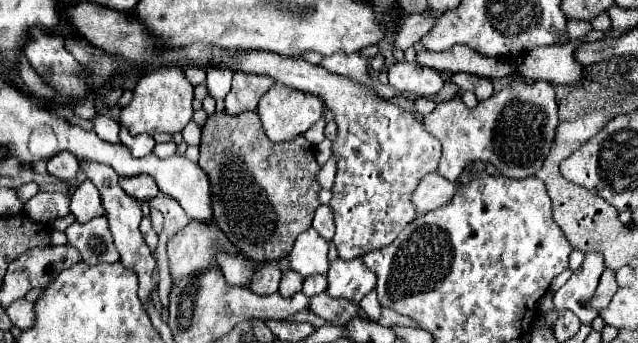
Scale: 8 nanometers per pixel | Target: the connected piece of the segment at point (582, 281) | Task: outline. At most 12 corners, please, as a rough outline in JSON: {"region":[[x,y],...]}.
{"region":[[587,251],[583,265],[555,293],[545,313],[555,325],[557,311],[569,309],[583,323],[597,317],[587,301],[605,271],[603,255]]}

